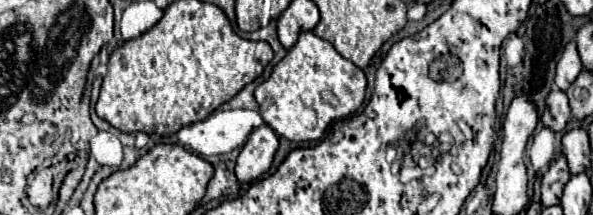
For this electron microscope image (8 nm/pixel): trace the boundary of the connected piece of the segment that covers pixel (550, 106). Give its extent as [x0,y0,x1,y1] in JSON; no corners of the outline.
[542,87,570,131]

